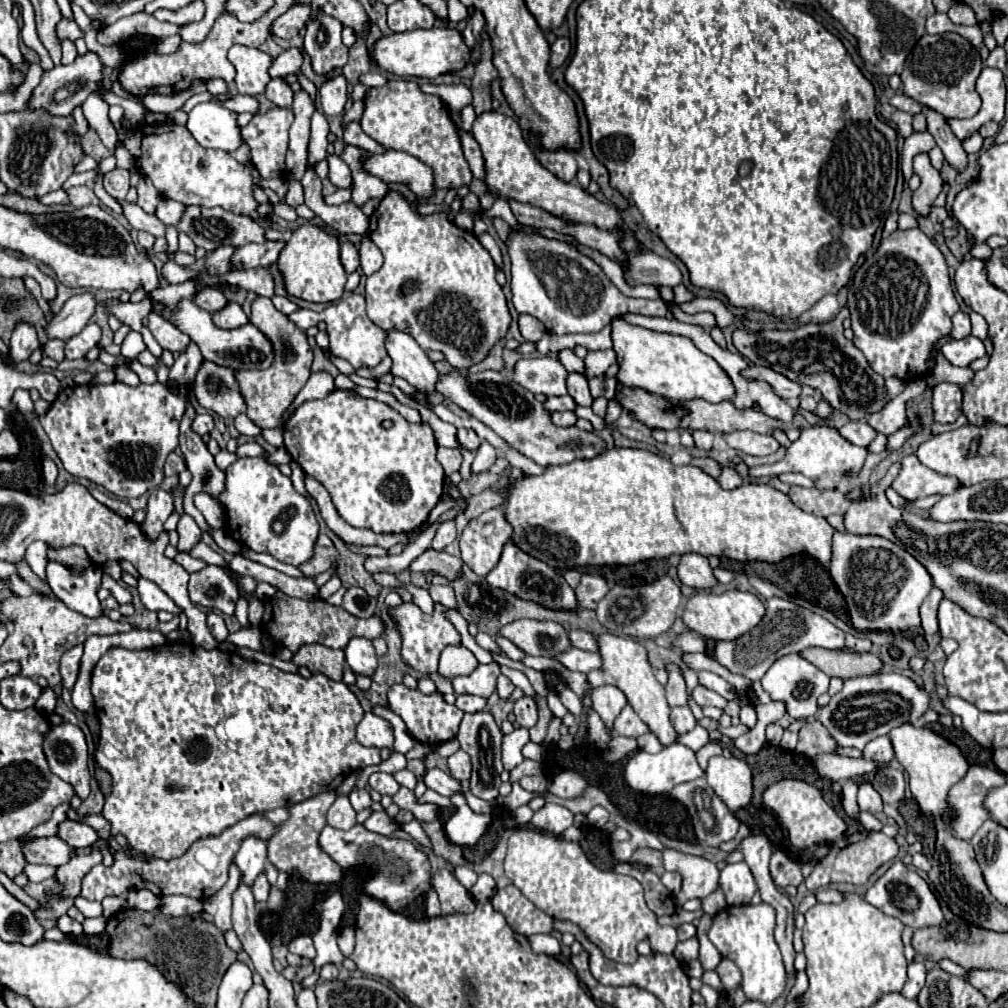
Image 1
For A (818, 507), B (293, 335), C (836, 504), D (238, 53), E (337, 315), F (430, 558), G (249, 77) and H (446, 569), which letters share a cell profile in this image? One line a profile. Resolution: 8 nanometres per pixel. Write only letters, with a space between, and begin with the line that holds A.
A C
B
D G
E
F H

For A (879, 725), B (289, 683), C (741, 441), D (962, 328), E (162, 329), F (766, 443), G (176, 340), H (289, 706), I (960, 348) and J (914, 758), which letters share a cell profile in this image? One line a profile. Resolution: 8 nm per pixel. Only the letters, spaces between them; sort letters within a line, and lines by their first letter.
A
B H
C F
D
E G
I
J

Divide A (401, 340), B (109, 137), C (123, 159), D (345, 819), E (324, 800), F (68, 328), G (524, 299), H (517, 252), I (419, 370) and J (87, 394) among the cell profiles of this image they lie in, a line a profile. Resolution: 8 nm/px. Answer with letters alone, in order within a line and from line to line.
A I
B
C
D
E
F
G H
J

